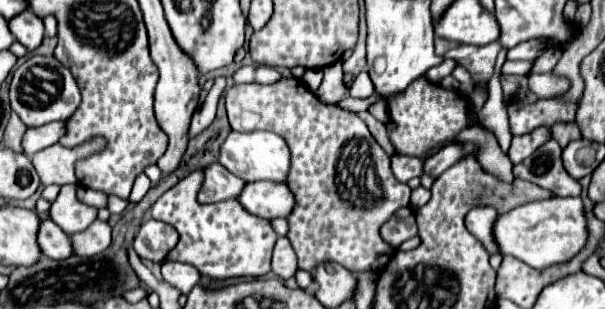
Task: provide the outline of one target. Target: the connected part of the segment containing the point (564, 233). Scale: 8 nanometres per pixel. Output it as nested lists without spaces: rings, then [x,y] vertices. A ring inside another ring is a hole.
[[[581,198],[535,200],[499,214],[493,224],[493,238],[501,254],[511,254],[533,268],[547,268],[573,258],[587,240],[585,212]]]

